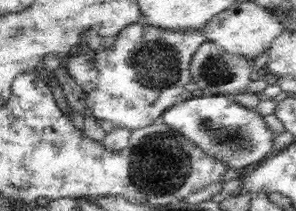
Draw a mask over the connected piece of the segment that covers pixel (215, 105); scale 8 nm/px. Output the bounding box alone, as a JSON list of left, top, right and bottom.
[162,94,278,170]

